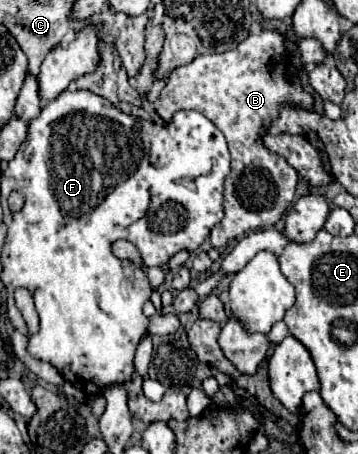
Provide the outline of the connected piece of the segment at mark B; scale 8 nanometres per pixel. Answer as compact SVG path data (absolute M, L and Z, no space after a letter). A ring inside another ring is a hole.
M261 31L259 35L251 33L243 43L239 43L237 49L221 53L221 55L199 55L195 61L189 65L177 67L171 71L167 85L155 99L155 111L163 117L163 121L169 121L175 111L181 109L195 109L203 113L227 139L229 151L231 151L231 173L225 179L225 217L219 225L211 229L211 245L221 249L227 245L229 239L239 239L251 231L261 231L273 227L283 213L289 209L295 197L295 187L297 187L297 171L287 165L287 161L269 149L263 147L263 141L259 139L261 131L267 131L269 123L273 117L277 117L277 109L281 105L293 105L293 107L311 107L313 97L303 91L299 85L287 81L285 71L285 45L283 37L277 31Z

